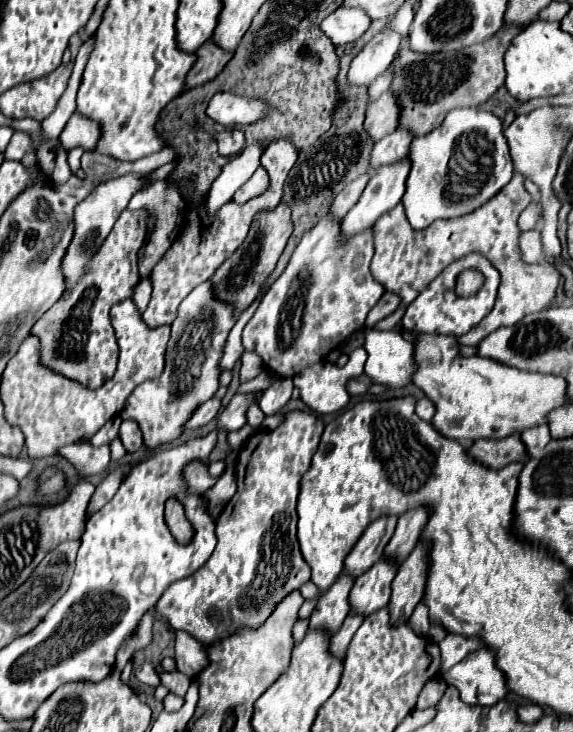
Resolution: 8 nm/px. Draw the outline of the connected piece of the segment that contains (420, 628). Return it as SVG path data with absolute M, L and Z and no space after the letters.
M422 601L418 603L413 614L409 619L409 624L414 632L417 632L418 635L428 637L430 629L430 621L428 608Z

